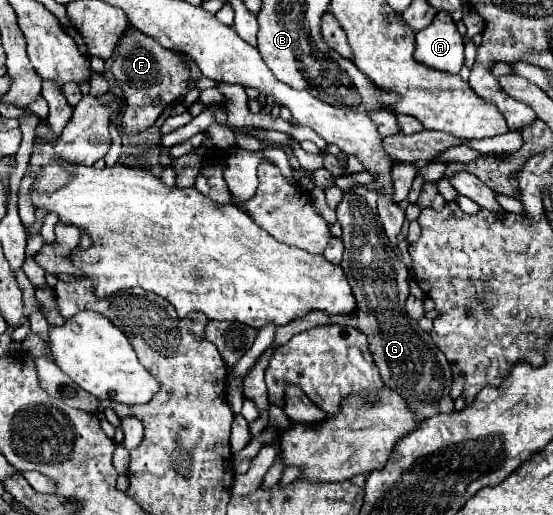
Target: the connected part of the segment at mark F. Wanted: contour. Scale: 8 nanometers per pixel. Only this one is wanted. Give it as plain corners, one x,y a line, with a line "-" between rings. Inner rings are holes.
131,28
119,44
119,52
111,64
111,72
119,80
125,98
121,118
125,132
139,132
153,126
159,114
165,110
165,106
169,106
171,102
175,102
179,96
185,94
185,86
189,80
189,68
181,64
177,52
165,50
153,38

